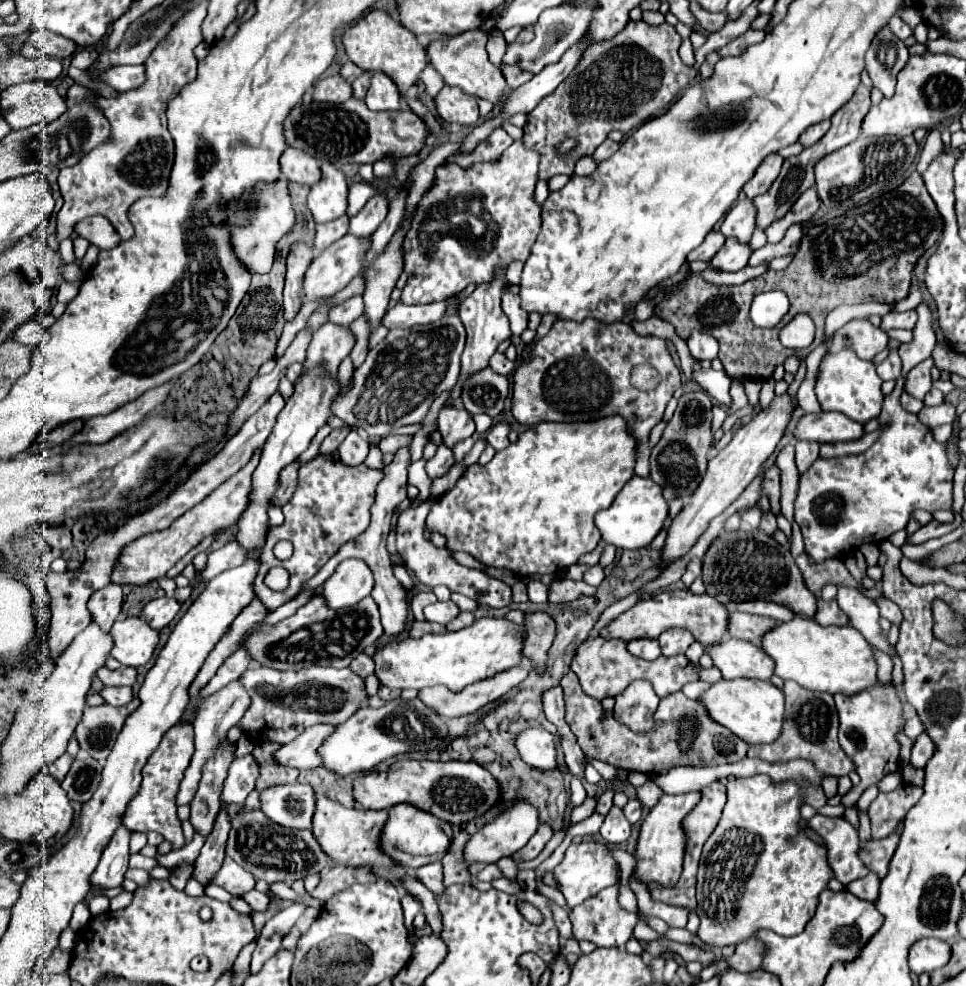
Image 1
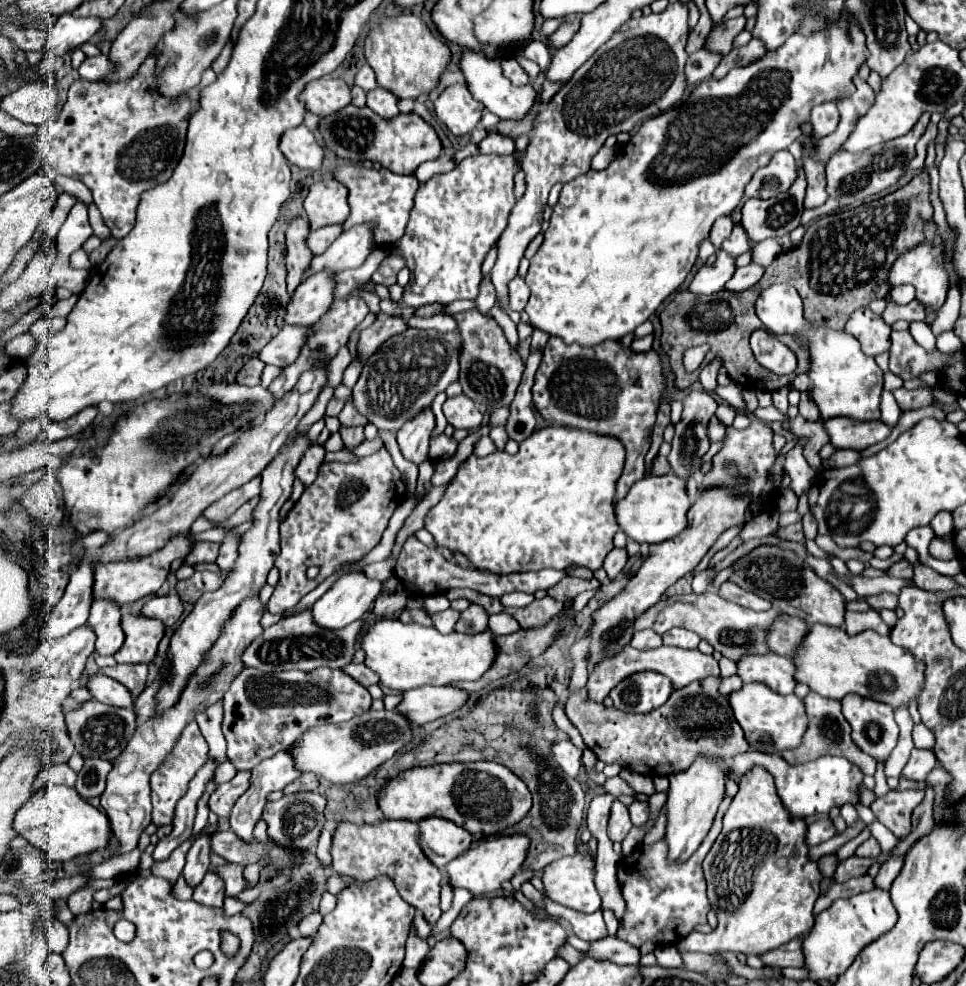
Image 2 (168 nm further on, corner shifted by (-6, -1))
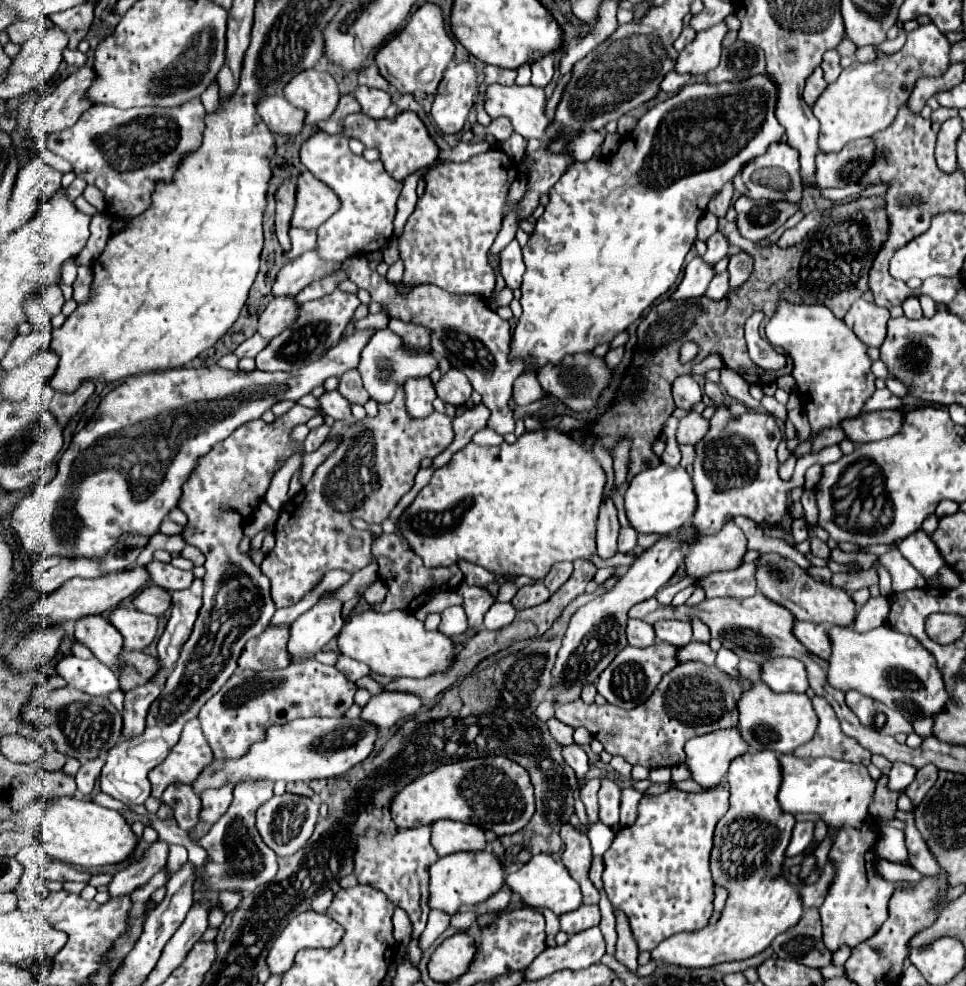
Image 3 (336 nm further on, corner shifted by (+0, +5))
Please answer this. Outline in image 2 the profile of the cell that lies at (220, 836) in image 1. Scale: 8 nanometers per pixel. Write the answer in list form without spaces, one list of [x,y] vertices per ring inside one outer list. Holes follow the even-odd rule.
[[[207,872],[203,882],[195,888],[193,892],[193,900],[201,906],[209,906],[209,908],[221,908],[223,906],[223,884],[215,878],[215,874]]]

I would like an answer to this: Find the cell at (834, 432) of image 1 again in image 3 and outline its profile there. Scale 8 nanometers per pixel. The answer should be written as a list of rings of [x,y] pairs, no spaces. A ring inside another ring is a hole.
[[[881,410],[881,412],[865,412],[853,420],[845,420],[841,428],[851,442],[861,444],[889,438],[901,430],[901,424],[903,424],[901,410]]]

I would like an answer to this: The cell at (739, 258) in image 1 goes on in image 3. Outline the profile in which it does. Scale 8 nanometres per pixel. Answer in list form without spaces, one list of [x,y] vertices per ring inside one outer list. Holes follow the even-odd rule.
[[[695,256],[685,266],[685,276],[683,276],[679,288],[671,294],[671,298],[673,300],[687,300],[687,298],[697,298],[697,296],[705,294],[713,276],[715,276],[713,264],[705,264],[701,256]]]

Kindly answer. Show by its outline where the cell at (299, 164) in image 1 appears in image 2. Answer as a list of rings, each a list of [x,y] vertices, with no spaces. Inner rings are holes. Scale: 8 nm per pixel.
[[[301,124],[301,126],[289,128],[287,132],[283,132],[279,146],[291,164],[299,168],[307,168],[307,170],[321,168],[323,148],[315,142],[315,136],[307,126]]]

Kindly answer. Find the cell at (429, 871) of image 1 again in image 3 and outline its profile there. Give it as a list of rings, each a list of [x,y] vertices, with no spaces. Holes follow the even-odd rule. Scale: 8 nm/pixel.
[[[437,910],[429,912],[427,928],[421,934],[421,948],[423,950],[427,950],[433,944],[433,940],[449,928],[449,920],[451,920],[451,916],[445,916],[445,912],[437,912]]]

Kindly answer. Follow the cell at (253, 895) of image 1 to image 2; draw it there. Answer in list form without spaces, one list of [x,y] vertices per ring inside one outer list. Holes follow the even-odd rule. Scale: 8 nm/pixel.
[[[223,864],[223,866],[209,866],[213,874],[217,874],[225,882],[225,896],[235,896],[245,890],[243,880],[243,864]]]

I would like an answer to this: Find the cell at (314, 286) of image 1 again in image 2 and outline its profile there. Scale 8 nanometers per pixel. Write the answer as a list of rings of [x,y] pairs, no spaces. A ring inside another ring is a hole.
[[[313,274],[311,278],[305,278],[295,288],[285,308],[285,324],[315,324],[327,312],[327,306],[331,306],[333,302],[333,286],[333,274]]]

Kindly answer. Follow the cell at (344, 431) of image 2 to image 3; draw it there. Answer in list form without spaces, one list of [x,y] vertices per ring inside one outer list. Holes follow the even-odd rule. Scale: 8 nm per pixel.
[[[337,390],[325,392],[325,394],[319,398],[319,402],[321,402],[321,410],[327,412],[335,422],[343,422],[345,428],[349,428],[349,424],[355,422],[353,414],[351,414],[349,402],[345,402],[343,396],[341,396]]]

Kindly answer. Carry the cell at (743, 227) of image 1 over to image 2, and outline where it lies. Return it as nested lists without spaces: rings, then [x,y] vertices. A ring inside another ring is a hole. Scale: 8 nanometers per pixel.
[[[735,224],[731,236],[721,244],[721,250],[725,250],[725,252],[727,252],[729,256],[733,256],[733,258],[737,258],[739,254],[745,254],[749,248],[751,248],[751,246],[749,246],[749,242],[747,242],[745,230],[743,230],[743,226],[739,226],[739,224]]]

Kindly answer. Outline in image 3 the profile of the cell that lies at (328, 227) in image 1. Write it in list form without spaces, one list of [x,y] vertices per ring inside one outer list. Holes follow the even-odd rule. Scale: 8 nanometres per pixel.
[[[291,228],[291,252],[287,254],[289,260],[301,256],[307,250],[313,250],[317,246],[317,230],[303,230],[303,228]]]

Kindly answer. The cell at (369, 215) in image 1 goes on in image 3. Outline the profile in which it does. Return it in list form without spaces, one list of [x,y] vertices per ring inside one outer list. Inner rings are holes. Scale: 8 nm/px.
[[[309,250],[305,252],[305,256],[299,256],[297,260],[289,260],[281,268],[273,284],[273,294],[295,296],[297,292],[301,292],[301,288],[305,288],[313,280],[321,280],[323,276],[329,276],[337,270],[341,270],[341,264],[325,264],[325,260],[317,256],[317,250]]]

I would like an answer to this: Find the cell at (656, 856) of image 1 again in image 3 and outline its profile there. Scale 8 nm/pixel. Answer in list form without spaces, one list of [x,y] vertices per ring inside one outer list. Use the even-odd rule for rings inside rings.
[[[739,728],[717,730],[685,744],[685,766],[689,768],[691,780],[703,790],[713,790],[725,776],[731,760],[747,752],[747,742],[741,738]]]

